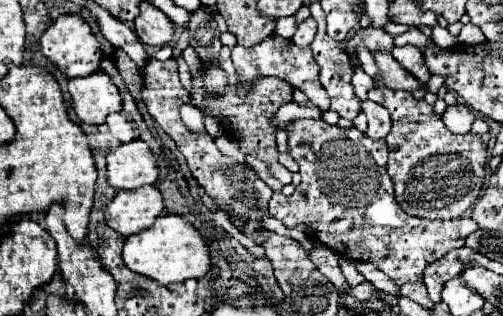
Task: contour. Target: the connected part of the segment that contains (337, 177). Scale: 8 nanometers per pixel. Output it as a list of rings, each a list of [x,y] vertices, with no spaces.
[[[297,119],[287,129],[289,135],[289,153],[299,163],[301,173],[301,185],[295,189],[291,197],[285,197],[283,193],[273,193],[269,205],[271,215],[279,221],[283,221],[289,229],[301,229],[307,233],[311,241],[323,243],[337,255],[351,259],[351,261],[367,261],[373,263],[377,269],[381,269],[385,275],[389,275],[397,285],[415,283],[423,279],[423,271],[429,263],[437,261],[439,257],[447,255],[451,249],[459,249],[465,245],[465,237],[473,233],[475,221],[469,217],[451,219],[451,221],[427,221],[407,215],[399,203],[395,201],[393,183],[387,175],[387,143],[385,139],[373,141],[365,133],[361,133],[357,127],[341,129],[331,127],[325,121],[315,119]]]

